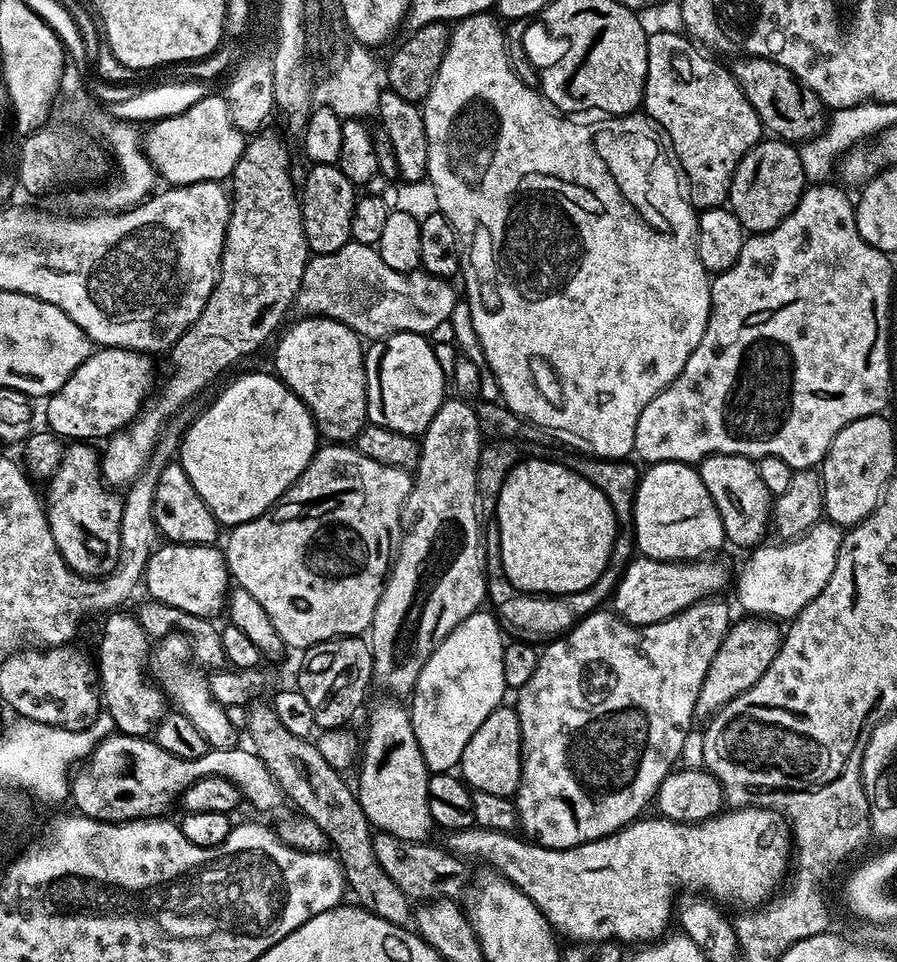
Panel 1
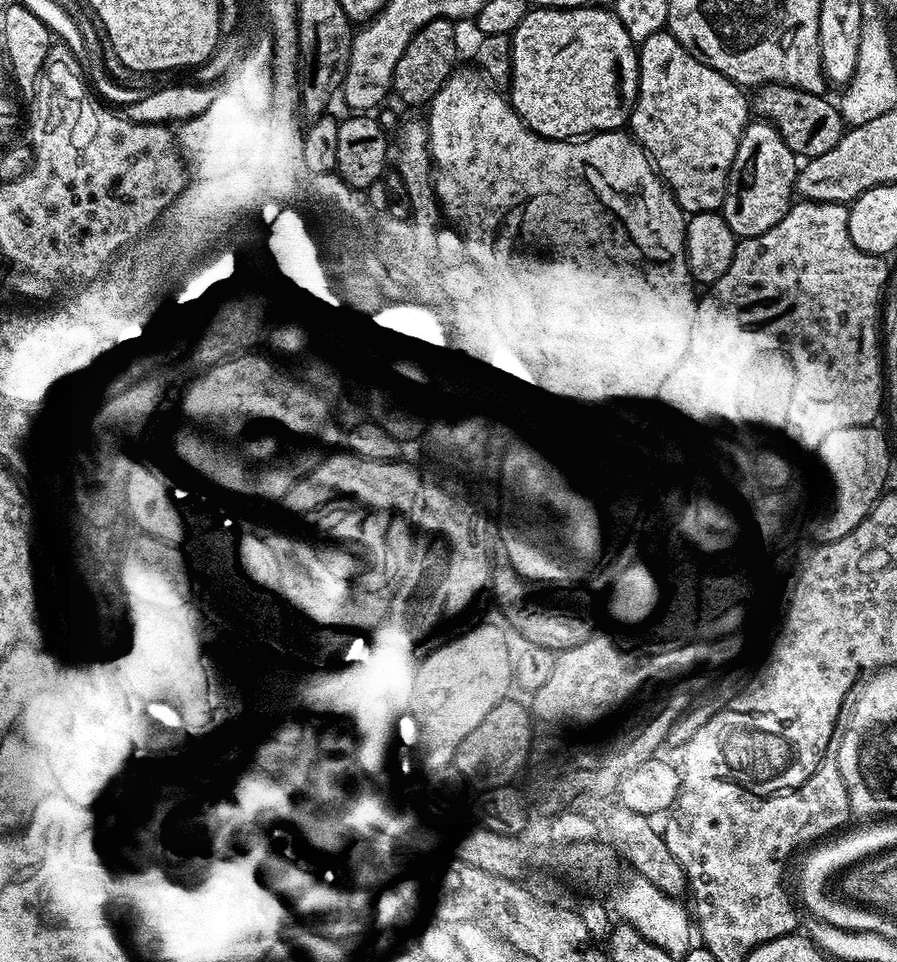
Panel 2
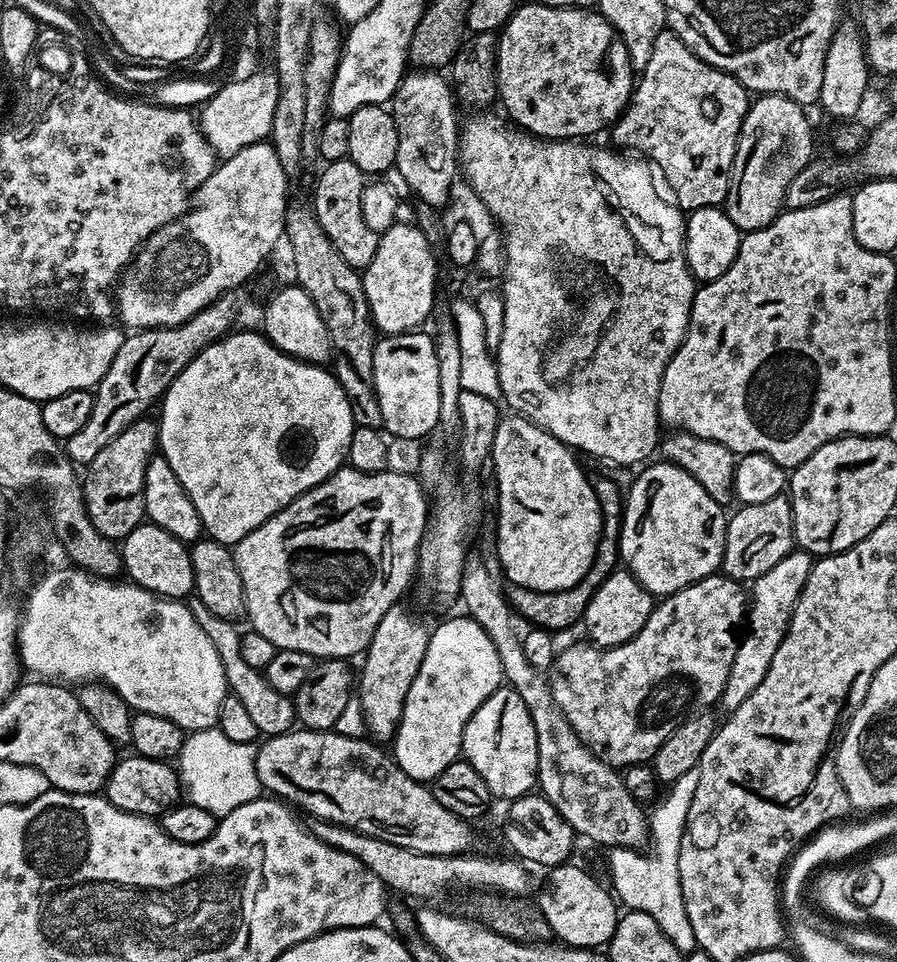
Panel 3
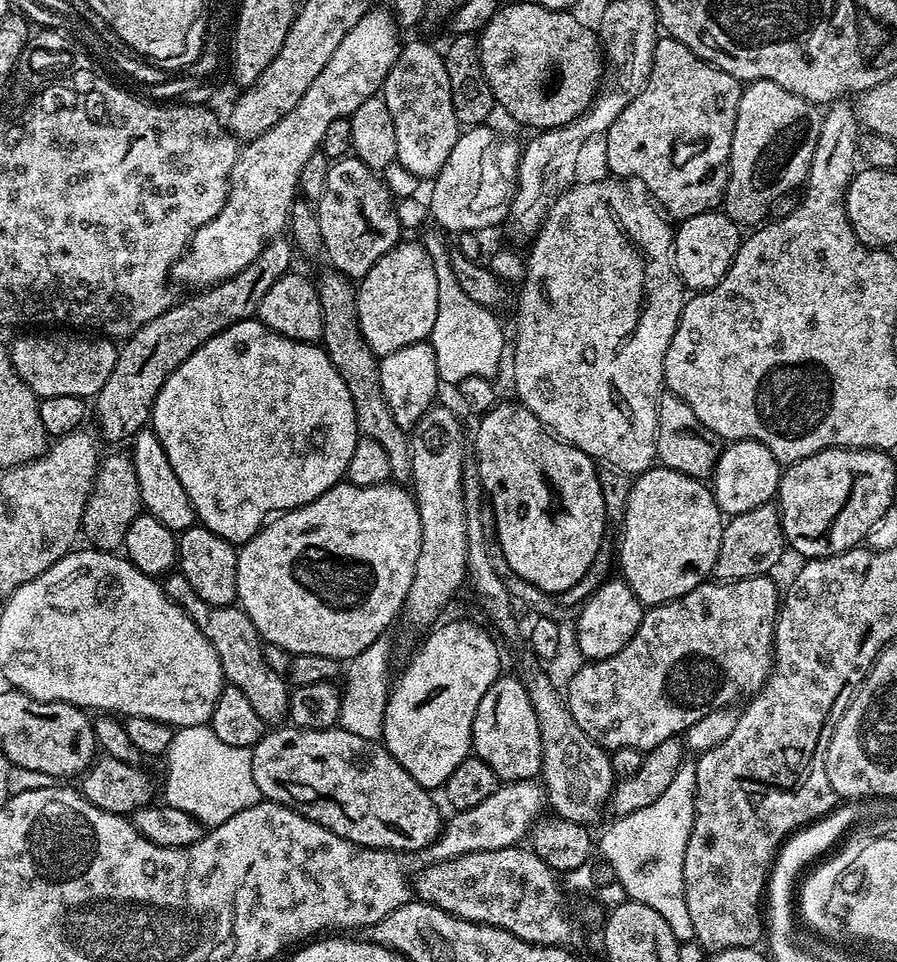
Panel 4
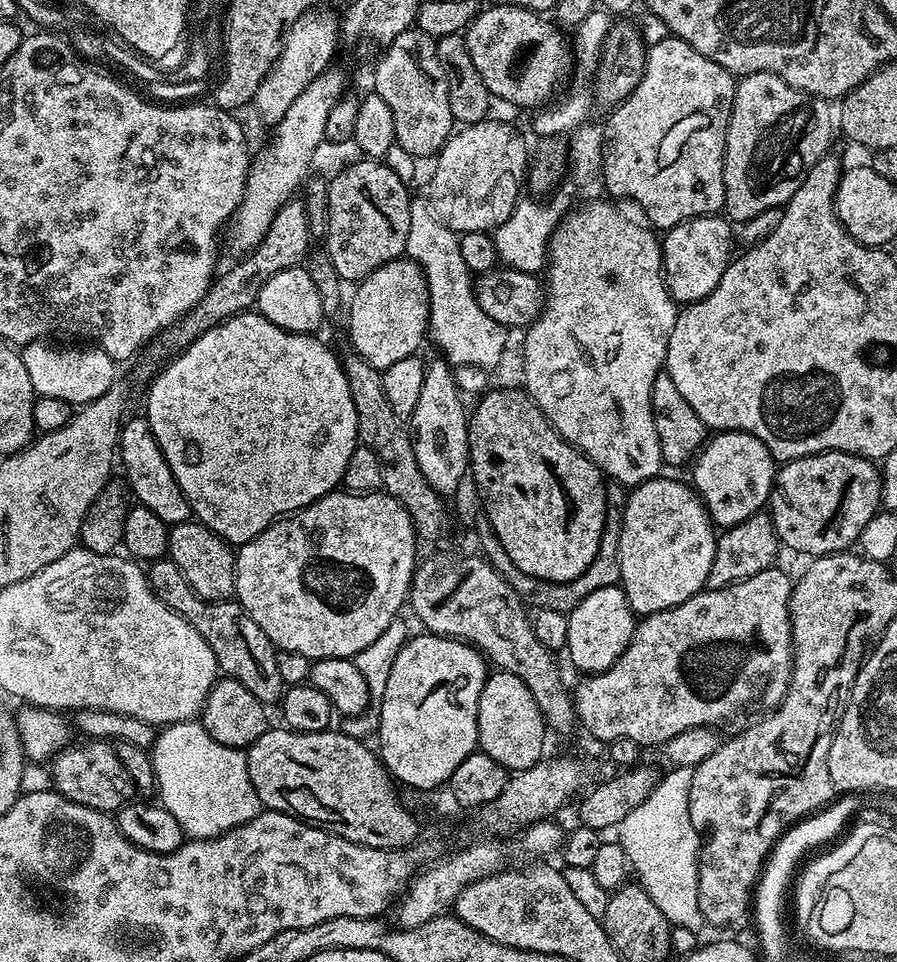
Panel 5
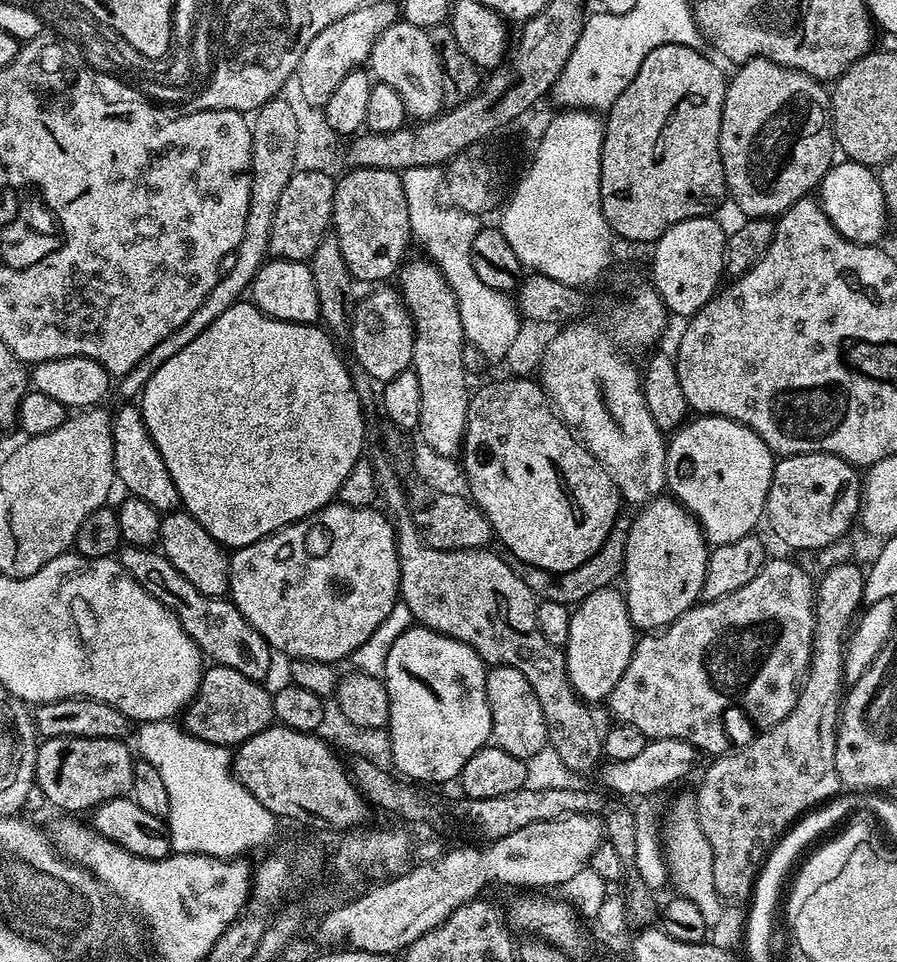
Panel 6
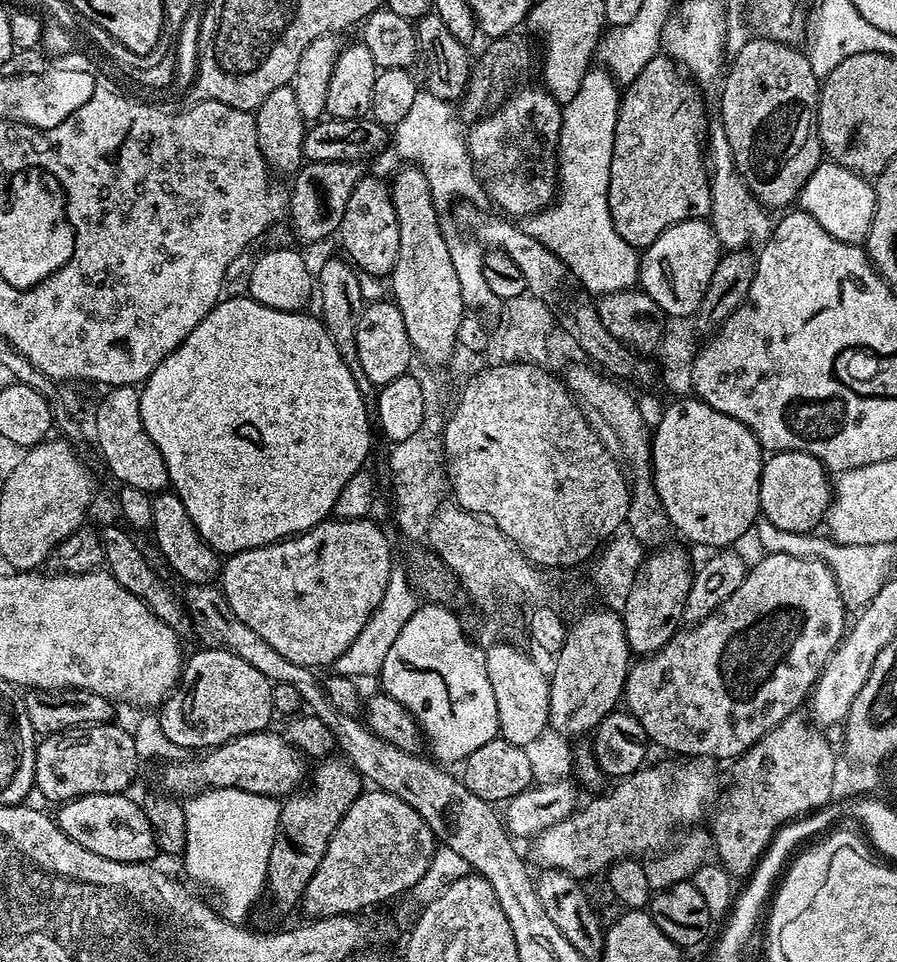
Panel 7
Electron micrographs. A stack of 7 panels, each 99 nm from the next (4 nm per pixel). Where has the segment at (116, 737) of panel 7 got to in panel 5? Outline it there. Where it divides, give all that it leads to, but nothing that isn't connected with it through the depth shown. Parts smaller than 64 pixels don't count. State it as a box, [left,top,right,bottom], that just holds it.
[50,743,137,814]

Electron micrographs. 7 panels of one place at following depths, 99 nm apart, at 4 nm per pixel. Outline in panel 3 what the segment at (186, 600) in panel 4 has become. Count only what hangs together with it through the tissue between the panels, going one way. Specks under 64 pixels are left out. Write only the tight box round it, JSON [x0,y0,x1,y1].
[187,599,297,738]

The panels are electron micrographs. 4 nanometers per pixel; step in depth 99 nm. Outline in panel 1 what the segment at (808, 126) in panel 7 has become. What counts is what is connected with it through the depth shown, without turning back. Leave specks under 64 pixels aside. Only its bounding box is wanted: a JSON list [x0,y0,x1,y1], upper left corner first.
[727,138,806,233]

